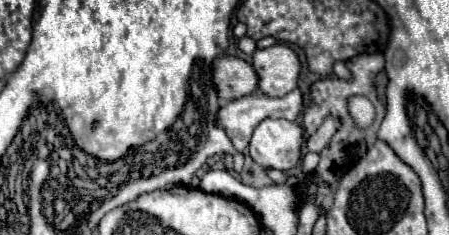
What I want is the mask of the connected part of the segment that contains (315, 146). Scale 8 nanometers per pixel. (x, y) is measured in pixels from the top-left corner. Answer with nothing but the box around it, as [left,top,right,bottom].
[305,118,339,152]

